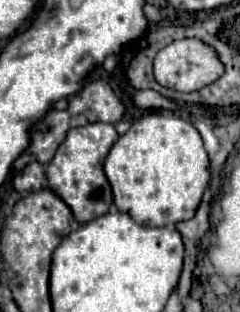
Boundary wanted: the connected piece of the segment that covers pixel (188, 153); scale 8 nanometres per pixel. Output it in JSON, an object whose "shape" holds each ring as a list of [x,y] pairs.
{"shape":[[[149,113],[137,119],[131,129],[121,135],[105,159],[105,175],[113,189],[113,199],[119,211],[129,213],[135,223],[145,227],[161,227],[191,219],[201,203],[203,191],[209,183],[209,157],[203,147],[199,131],[181,117],[167,117]]]}

